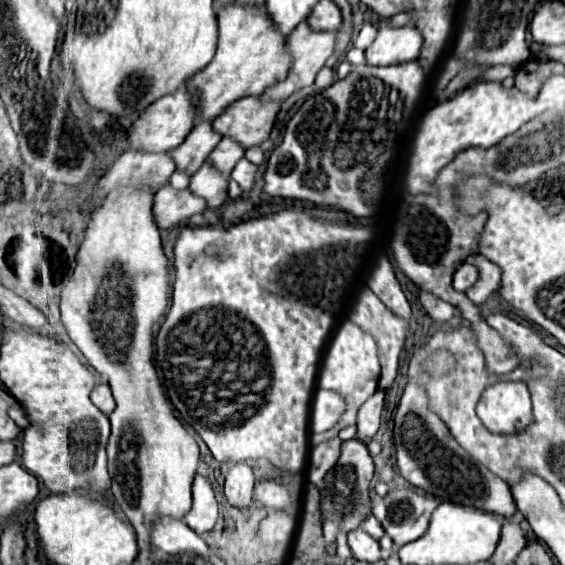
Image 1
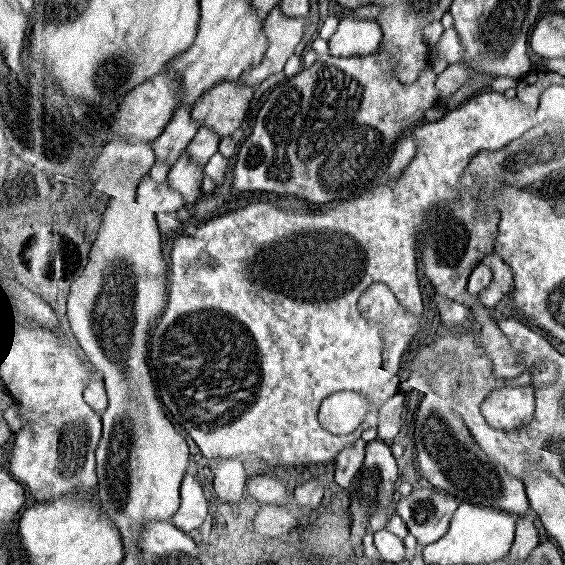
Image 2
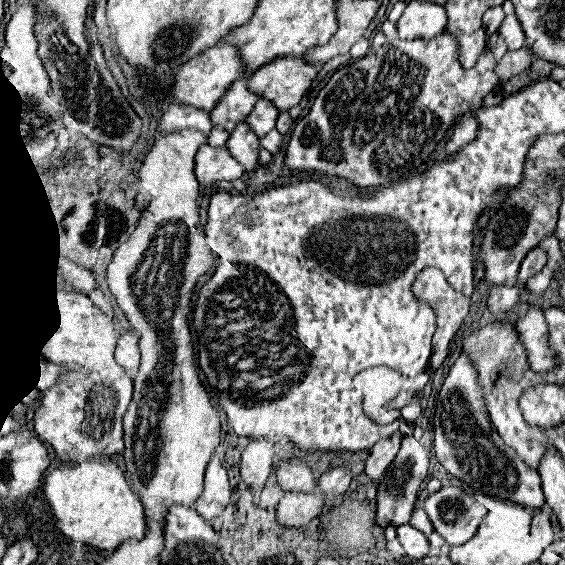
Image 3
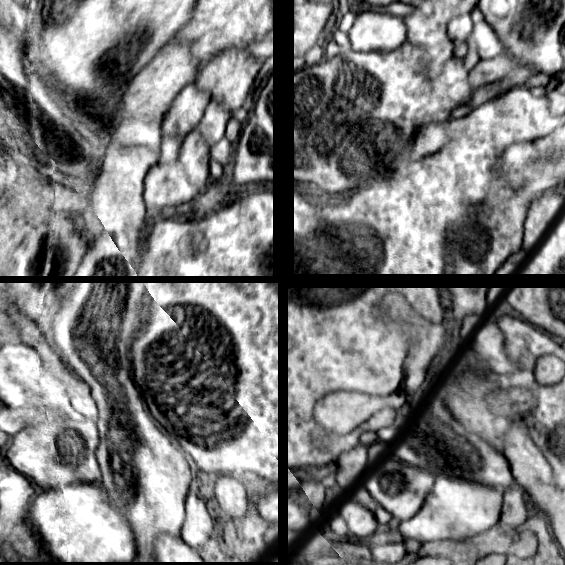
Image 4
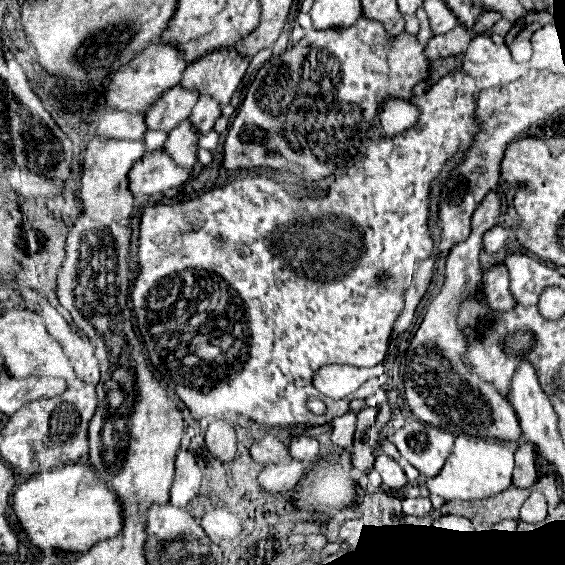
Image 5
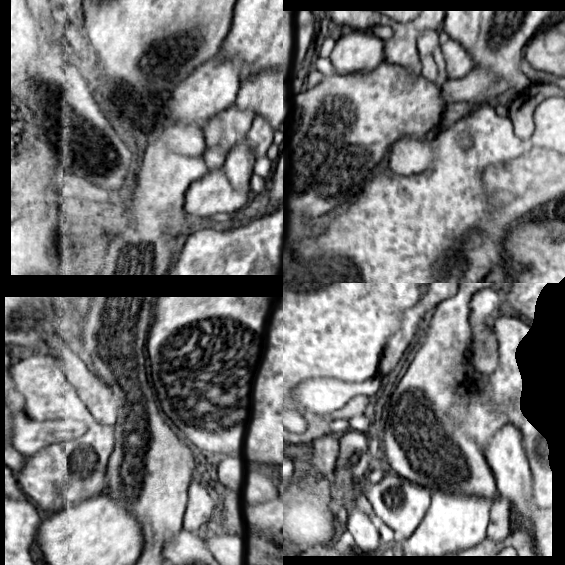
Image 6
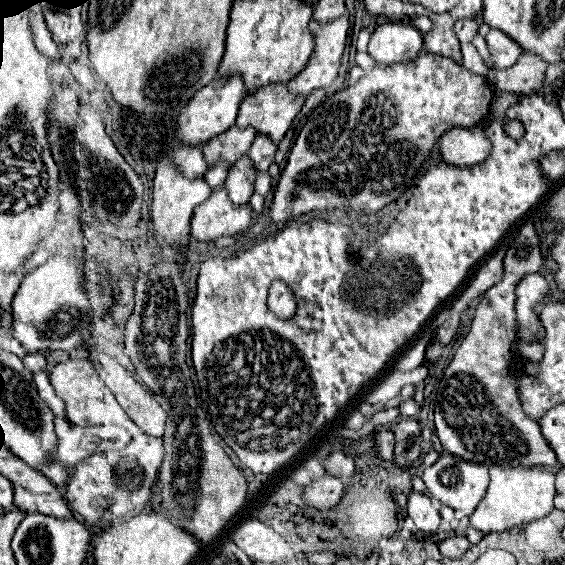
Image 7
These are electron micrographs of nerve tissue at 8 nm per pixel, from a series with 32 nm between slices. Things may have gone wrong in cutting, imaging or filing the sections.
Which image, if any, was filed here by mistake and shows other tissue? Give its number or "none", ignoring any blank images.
none

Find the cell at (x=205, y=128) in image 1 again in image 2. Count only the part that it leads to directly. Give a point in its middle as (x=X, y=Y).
(x=171, y=145)

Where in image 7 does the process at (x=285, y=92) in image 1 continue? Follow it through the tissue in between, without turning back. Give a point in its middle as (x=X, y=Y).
(x=330, y=38)

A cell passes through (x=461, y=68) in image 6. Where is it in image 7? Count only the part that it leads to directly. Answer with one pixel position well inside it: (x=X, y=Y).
(x=505, y=51)

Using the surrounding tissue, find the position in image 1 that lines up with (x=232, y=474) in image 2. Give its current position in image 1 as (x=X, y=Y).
(x=241, y=478)

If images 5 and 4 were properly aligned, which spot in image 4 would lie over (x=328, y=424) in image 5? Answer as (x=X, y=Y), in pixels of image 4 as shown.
(x=335, y=463)

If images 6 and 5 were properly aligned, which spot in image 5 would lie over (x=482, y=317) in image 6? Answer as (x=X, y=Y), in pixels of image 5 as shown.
(x=493, y=257)

